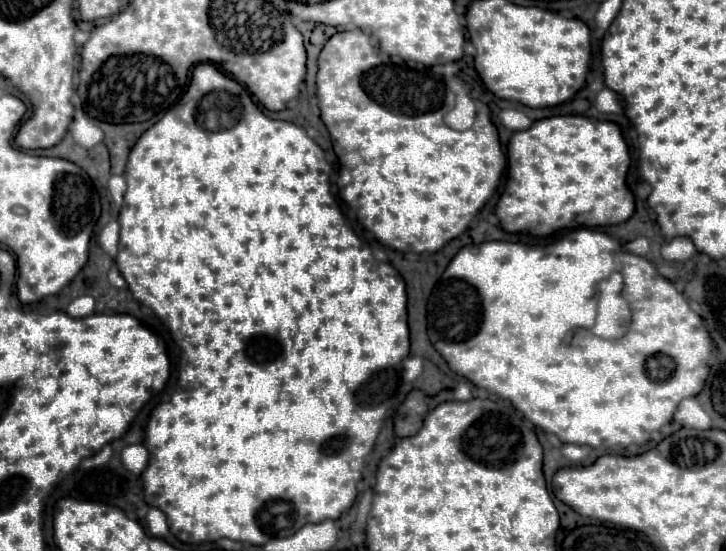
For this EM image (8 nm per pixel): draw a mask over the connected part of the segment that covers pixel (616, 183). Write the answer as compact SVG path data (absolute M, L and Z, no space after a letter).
M557 115L557 117L549 117L549 119L539 119L529 129L517 131L509 139L509 145L507 145L507 175L509 175L509 185L511 187L505 187L505 191L499 197L499 203L495 207L495 215L499 219L499 225L505 231L509 231L509 233L527 233L531 237L551 237L557 231L565 231L565 229L605 227L605 225L615 225L615 223L627 221L633 215L633 209L635 209L633 195L631 195L631 191L625 185L625 175L627 175L629 163L631 163L631 159L629 159L627 143L623 141L623 135L621 135L621 131L619 131L619 127L615 123L609 123L609 121L589 121L583 115Z

